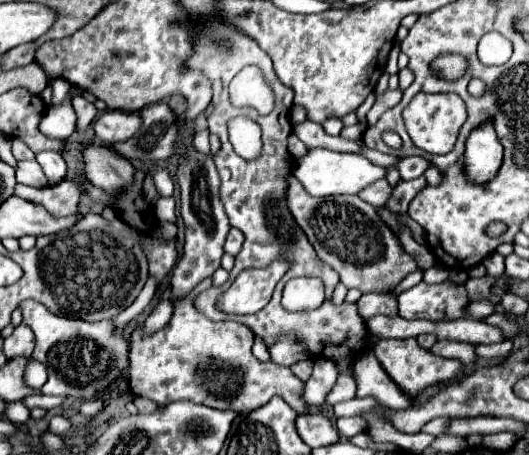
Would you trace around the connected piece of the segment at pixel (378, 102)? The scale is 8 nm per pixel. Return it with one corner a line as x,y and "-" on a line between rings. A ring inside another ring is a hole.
387,89
385,93
377,95
377,97
375,97
375,103
373,103
373,107
371,107
371,111
367,113
369,125
373,125
387,109
395,107
395,105
401,101
401,95
403,95
403,91
399,91
399,89

